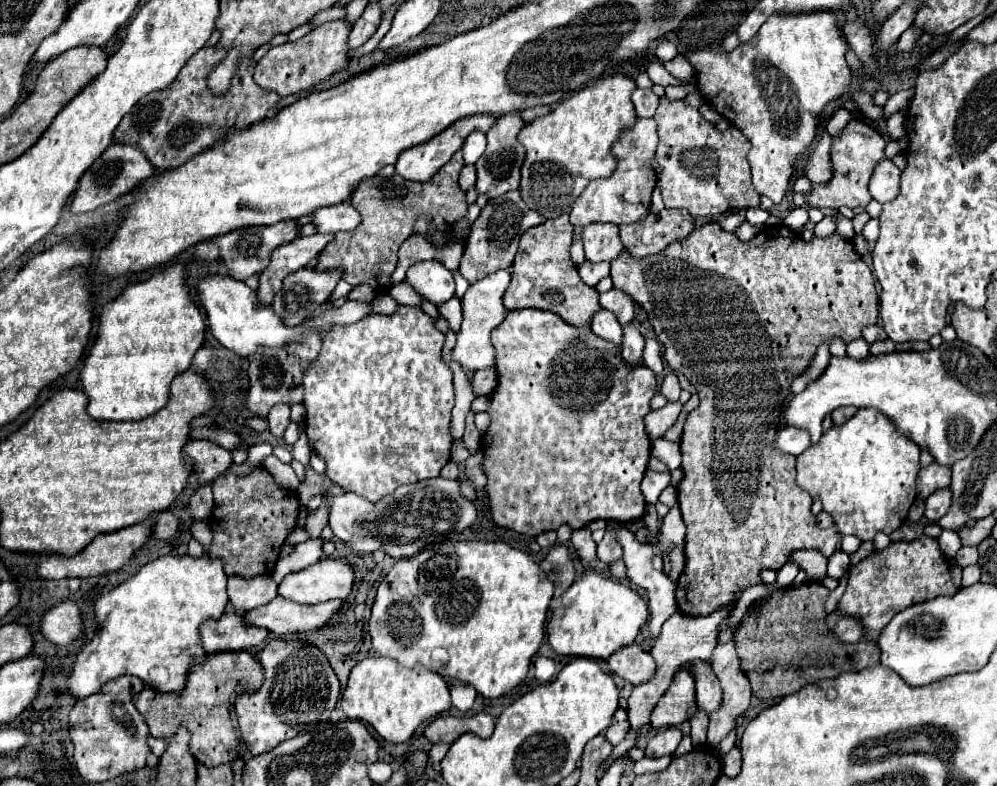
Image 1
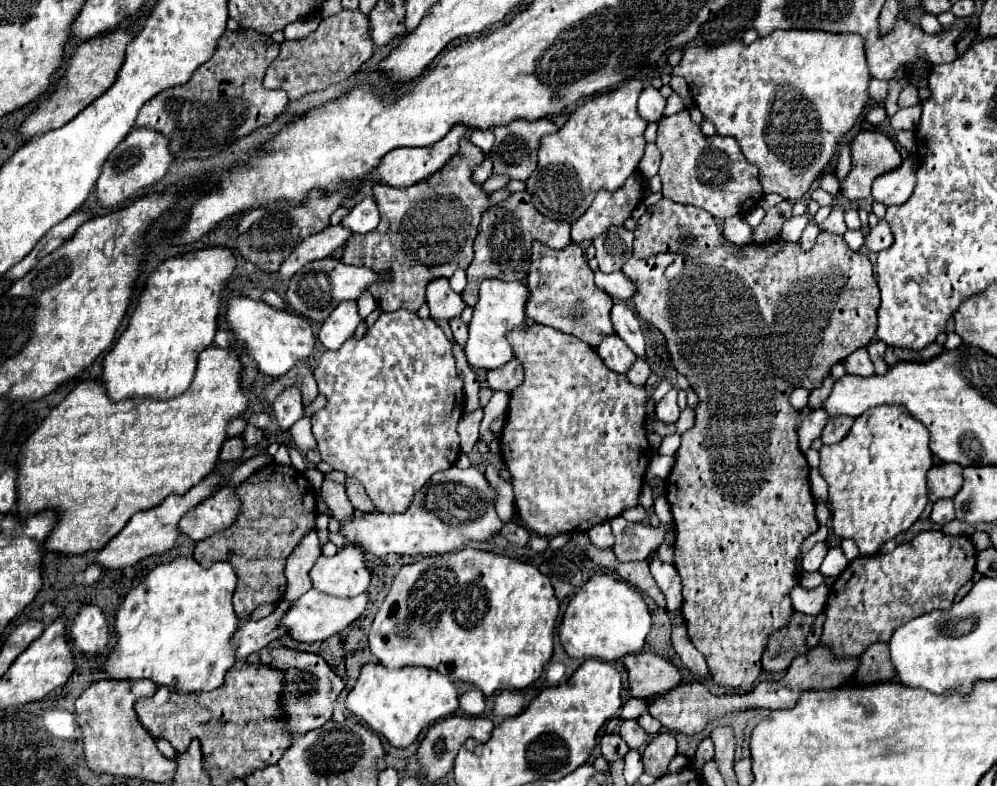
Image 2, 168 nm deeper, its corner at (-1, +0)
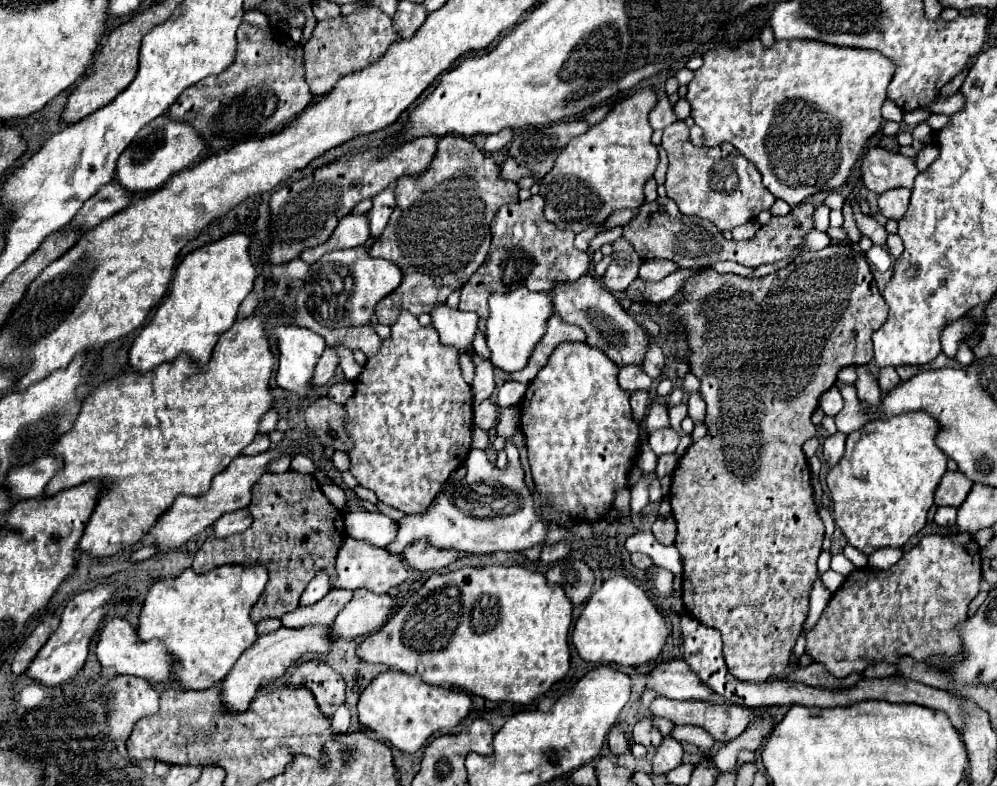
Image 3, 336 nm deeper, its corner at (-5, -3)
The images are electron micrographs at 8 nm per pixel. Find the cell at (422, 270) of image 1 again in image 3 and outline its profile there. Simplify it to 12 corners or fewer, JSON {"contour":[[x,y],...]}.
{"contour":[[450,308],[430,310],[442,344],[470,350],[478,326],[476,312]]}

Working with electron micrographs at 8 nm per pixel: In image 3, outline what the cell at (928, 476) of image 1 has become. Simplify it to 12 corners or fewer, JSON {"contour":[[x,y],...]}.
{"contour":[[948,470],[936,488],[936,506],[958,508],[972,480]]}

